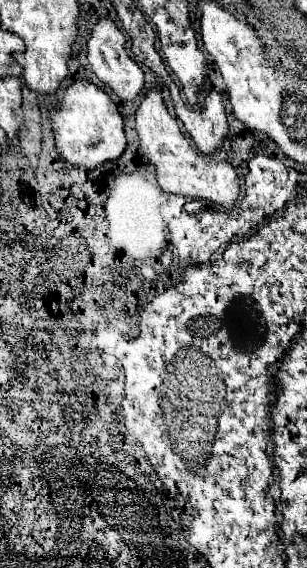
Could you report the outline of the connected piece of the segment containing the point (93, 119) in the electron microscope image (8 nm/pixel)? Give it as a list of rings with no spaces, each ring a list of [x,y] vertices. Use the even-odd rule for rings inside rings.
[[[80,79],[74,81],[56,107],[48,107],[50,125],[58,155],[74,167],[94,169],[106,161],[118,159],[126,149],[124,121],[114,101],[96,85]]]

